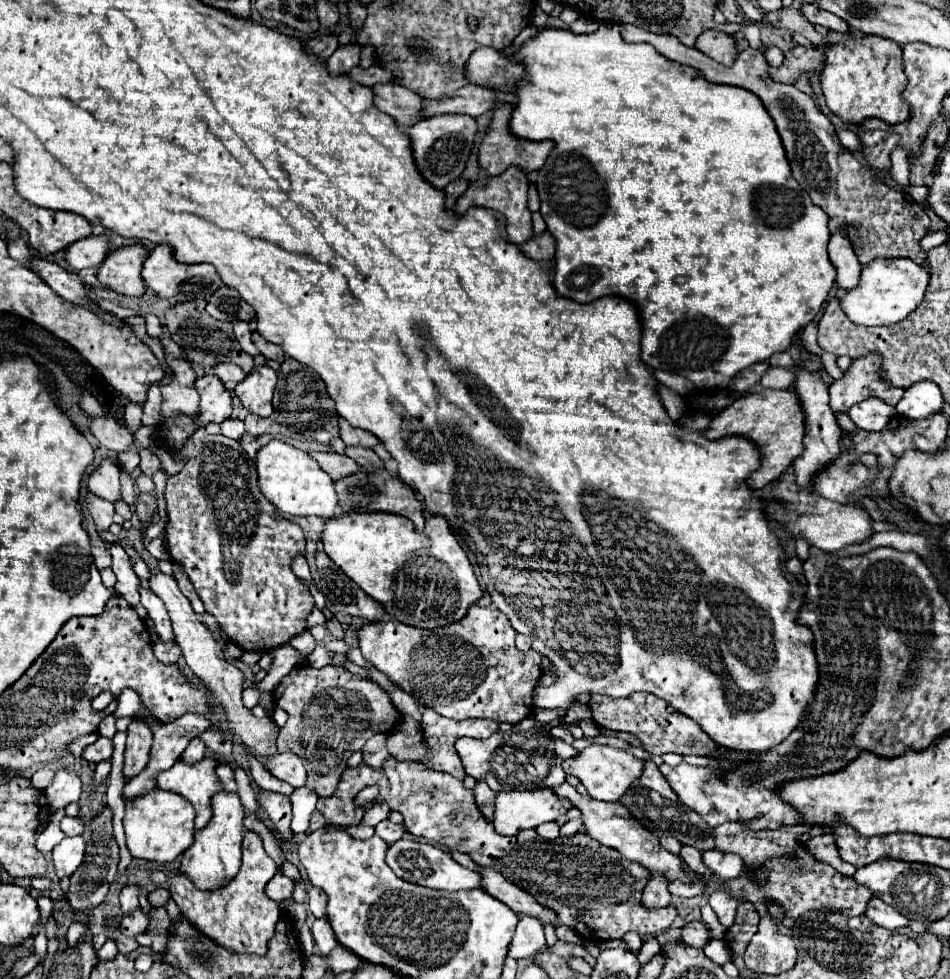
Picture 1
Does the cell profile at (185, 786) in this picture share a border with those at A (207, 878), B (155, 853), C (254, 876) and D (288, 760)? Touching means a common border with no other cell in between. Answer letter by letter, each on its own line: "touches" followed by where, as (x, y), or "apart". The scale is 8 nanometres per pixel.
A: touches (211, 810)
B: touches (185, 799)
C: apart
D: apart

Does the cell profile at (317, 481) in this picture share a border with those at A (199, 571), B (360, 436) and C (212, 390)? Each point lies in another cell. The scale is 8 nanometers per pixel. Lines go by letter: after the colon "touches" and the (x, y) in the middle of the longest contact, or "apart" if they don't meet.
A: touches (264, 495)
B: apart
C: apart

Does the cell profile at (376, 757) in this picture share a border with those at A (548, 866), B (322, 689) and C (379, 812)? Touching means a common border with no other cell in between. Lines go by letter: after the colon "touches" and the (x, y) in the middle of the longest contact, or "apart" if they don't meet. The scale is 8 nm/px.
A: touches (376, 769)
B: touches (367, 740)
C: apart

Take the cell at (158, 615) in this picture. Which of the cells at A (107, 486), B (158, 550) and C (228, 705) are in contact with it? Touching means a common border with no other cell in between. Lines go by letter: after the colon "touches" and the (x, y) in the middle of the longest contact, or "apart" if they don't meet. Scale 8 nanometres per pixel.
A: apart
B: apart
C: touches (167, 613)

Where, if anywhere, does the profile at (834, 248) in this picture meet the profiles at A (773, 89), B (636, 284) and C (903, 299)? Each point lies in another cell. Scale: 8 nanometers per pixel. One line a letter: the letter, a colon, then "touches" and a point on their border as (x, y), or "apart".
A: touches (850, 244)
B: touches (829, 257)
C: touches (859, 280)

